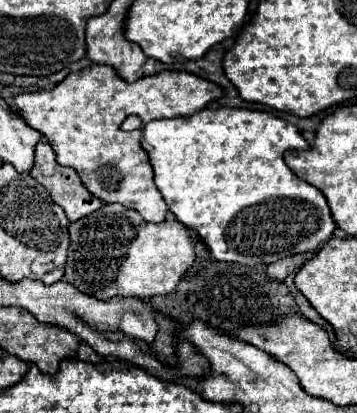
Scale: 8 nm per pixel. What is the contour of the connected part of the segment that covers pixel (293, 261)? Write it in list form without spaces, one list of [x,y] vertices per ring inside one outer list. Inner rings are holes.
[[[290,256],[290,258],[282,258],[282,260],[278,260],[278,262],[274,262],[274,264],[270,264],[268,268],[266,268],[266,272],[268,272],[268,278],[272,278],[272,280],[284,280],[290,272],[294,272],[296,268],[300,268],[304,264],[304,256]]]

